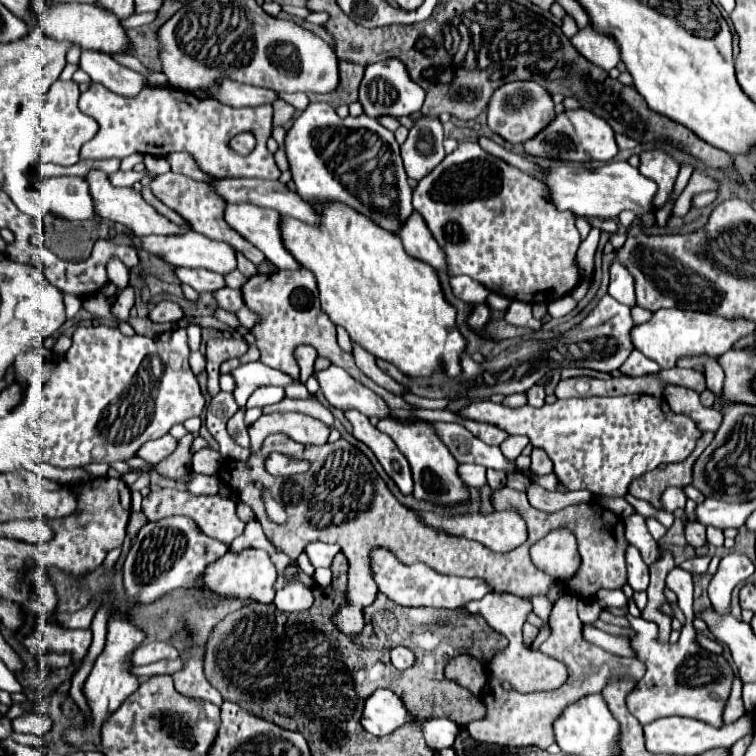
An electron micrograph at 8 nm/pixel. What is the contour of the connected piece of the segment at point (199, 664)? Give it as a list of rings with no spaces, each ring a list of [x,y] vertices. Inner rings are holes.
[[[191,649],[191,651],[183,651],[181,657],[187,661],[185,669],[179,673],[173,673],[175,679],[175,689],[187,697],[195,697],[195,699],[207,699],[215,705],[221,705],[223,699],[219,695],[217,689],[213,689],[209,685],[209,681],[203,675],[203,651],[199,649]]]

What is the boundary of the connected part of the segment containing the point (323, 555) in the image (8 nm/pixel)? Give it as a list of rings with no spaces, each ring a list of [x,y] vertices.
[[[321,541],[309,543],[303,549],[303,553],[309,557],[313,567],[331,567],[331,561],[339,551],[341,549],[337,549],[337,545],[329,545],[329,543],[321,543]]]

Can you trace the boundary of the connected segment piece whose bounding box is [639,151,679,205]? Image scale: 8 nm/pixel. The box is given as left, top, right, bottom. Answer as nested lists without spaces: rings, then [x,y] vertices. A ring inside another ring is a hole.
[[[645,151],[645,153],[641,153],[639,171],[641,171],[641,175],[653,179],[659,185],[657,203],[659,205],[665,203],[671,189],[673,189],[673,183],[677,179],[679,165],[669,155],[665,155],[663,151]]]

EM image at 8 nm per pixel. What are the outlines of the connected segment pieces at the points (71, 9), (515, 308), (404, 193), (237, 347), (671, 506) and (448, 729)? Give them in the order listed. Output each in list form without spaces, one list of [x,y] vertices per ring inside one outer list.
[[[53,5],[53,9],[45,11],[45,17],[37,21],[35,27],[43,27],[47,37],[59,39],[59,41],[69,41],[81,49],[89,51],[101,51],[107,55],[129,55],[133,51],[133,45],[129,41],[129,35],[125,33],[123,25],[117,21],[117,17],[103,7],[97,5]]]
[[[513,301],[505,313],[505,321],[509,325],[515,325],[515,327],[529,327],[533,331],[541,331],[541,321],[533,319],[531,315],[531,305],[529,303],[523,303],[523,301]]]
[[[311,103],[291,125],[285,139],[285,151],[291,165],[293,181],[297,185],[297,193],[311,201],[313,205],[325,207],[327,203],[343,203],[351,209],[357,209],[357,213],[363,213],[369,217],[375,225],[381,229],[387,229],[391,233],[399,233],[401,225],[411,217],[413,205],[411,205],[411,185],[407,179],[407,173],[403,169],[403,161],[399,155],[399,145],[393,137],[393,131],[385,129],[377,119],[367,117],[365,113],[361,117],[337,117],[335,109],[327,103]]]
[[[215,337],[207,341],[207,375],[209,375],[209,393],[219,393],[219,365],[231,357],[241,357],[247,351],[247,343],[231,337]]]
[[[669,487],[669,489],[665,489],[665,493],[661,495],[661,507],[665,509],[665,511],[675,511],[677,507],[683,507],[685,505],[685,493],[681,491],[681,489],[677,489],[677,487]]]
[[[431,719],[423,725],[423,733],[425,733],[425,741],[433,747],[433,741],[437,747],[451,747],[457,733],[459,733],[459,727],[447,719]]]

